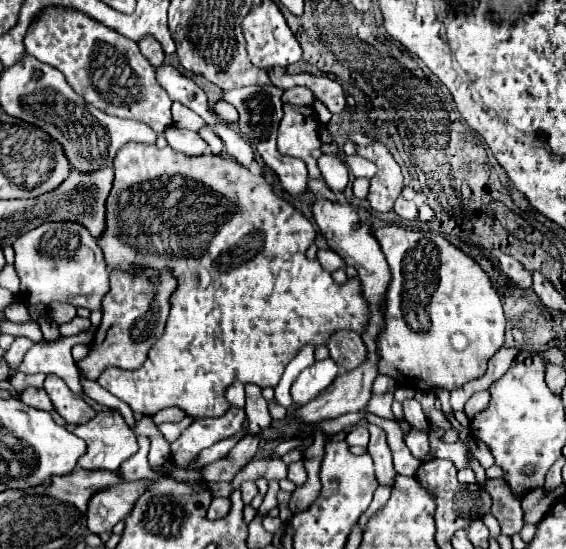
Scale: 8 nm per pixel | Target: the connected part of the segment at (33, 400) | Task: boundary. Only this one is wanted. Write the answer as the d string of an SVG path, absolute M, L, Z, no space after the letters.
M27 386L23 392L21 392L21 402L25 402L27 406L33 406L33 408L39 408L39 410L45 410L53 416L53 420L61 426L65 426L65 420L53 410L53 404L47 396L47 392L43 388L35 388L35 386Z

